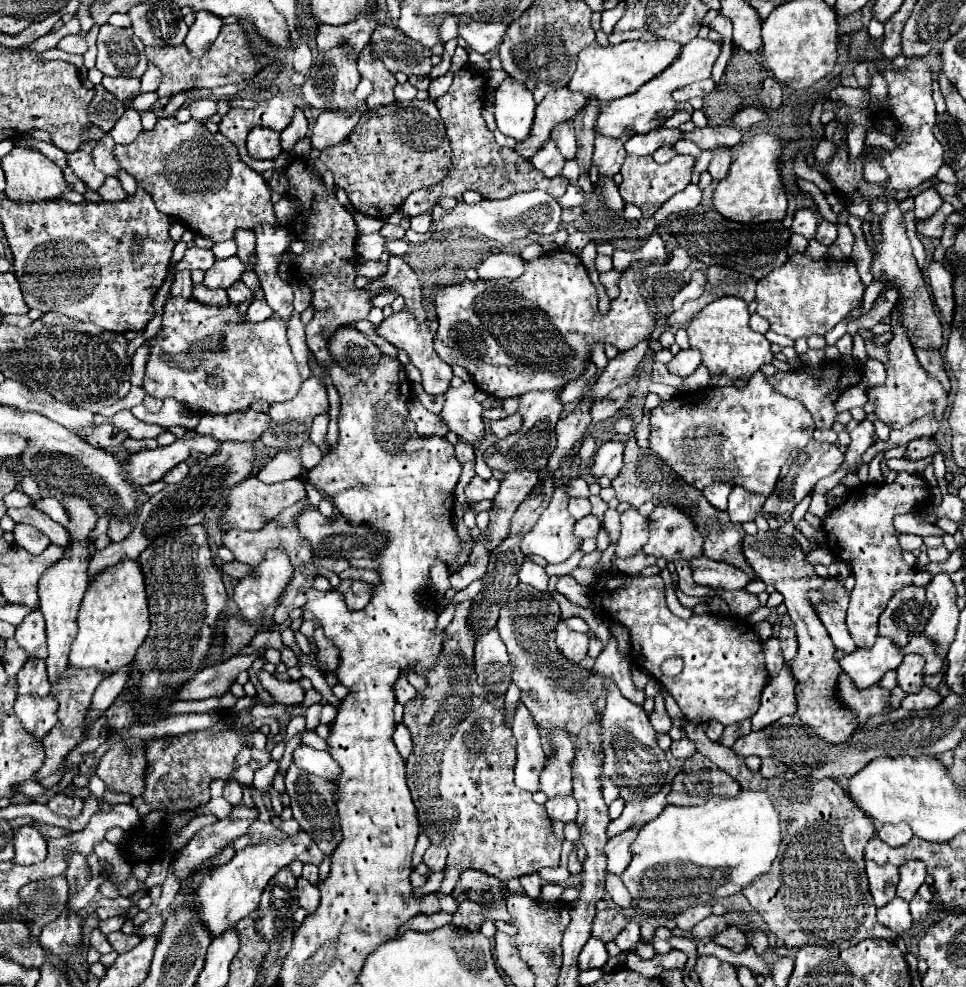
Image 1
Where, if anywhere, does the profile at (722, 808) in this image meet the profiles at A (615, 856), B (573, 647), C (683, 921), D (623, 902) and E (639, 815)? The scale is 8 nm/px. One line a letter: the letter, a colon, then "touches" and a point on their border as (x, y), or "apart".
A: touches (630, 852)
B: apart
C: touches (692, 906)
D: touches (625, 887)
E: touches (652, 818)

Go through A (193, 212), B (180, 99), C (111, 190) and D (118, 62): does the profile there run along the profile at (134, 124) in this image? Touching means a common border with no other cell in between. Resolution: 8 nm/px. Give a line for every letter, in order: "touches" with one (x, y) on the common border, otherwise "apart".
A: touches (129, 142)
B: apart
C: apart
D: apart

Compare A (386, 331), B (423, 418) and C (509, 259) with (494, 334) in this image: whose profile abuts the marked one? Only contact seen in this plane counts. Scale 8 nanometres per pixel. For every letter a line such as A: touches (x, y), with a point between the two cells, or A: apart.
A: touches (433, 345)
B: apart
C: touches (505, 277)

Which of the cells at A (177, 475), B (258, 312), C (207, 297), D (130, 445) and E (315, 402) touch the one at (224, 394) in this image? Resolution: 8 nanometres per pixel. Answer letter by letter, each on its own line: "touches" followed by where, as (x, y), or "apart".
A: apart
B: touches (256, 322)
C: touches (208, 305)
D: apart
E: touches (290, 398)

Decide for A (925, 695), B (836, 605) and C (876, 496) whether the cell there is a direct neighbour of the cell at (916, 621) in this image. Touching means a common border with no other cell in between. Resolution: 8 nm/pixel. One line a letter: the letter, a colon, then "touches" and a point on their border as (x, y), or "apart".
A: apart
B: apart
C: touches (887, 605)

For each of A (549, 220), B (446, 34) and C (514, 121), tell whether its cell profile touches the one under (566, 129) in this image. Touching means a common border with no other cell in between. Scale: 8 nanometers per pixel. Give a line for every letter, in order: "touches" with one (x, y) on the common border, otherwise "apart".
A: apart
B: apart
C: apart

